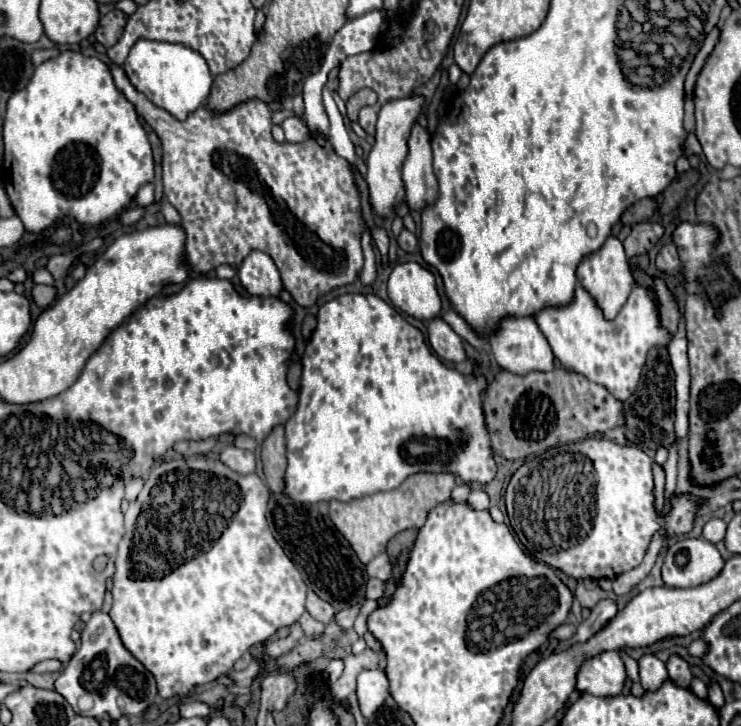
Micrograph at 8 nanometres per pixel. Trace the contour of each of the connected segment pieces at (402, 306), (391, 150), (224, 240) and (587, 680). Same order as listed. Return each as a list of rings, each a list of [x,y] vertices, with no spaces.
[[[418,262],[394,266],[388,278],[388,296],[398,310],[418,320],[432,320],[442,308],[434,274]]]
[[[406,96],[388,100],[380,114],[378,114],[378,126],[376,126],[376,144],[372,146],[372,152],[366,160],[368,164],[368,188],[370,188],[370,202],[376,214],[388,216],[400,202],[404,202],[404,182],[402,182],[402,164],[408,154],[408,138],[412,126],[418,122],[418,118],[424,112],[424,96]]]
[[[110,64],[110,72],[116,88],[134,104],[136,112],[152,126],[162,142],[164,194],[182,218],[188,264],[194,272],[206,274],[220,264],[234,268],[248,252],[262,250],[272,256],[292,300],[306,308],[314,306],[326,292],[352,284],[360,276],[364,264],[360,238],[366,230],[360,210],[360,190],[350,162],[334,152],[326,136],[314,134],[298,144],[276,142],[270,132],[272,112],[268,104],[258,98],[240,102],[228,112],[214,112],[202,104],[186,120],[176,120],[138,92],[126,78],[122,66]]]
[[[600,652],[586,658],[576,674],[576,690],[592,696],[616,696],[626,682],[626,670],[618,652]]]

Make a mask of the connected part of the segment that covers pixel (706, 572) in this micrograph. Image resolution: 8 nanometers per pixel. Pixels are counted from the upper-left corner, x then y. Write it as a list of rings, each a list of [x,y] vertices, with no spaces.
[[[684,538],[668,548],[662,580],[670,588],[690,588],[710,582],[724,568],[724,558],[704,538]]]

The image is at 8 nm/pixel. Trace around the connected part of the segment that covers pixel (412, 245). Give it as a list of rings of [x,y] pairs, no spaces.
[[[402,228],[400,236],[398,236],[396,240],[398,240],[398,246],[400,246],[404,252],[414,252],[414,250],[416,250],[416,246],[418,246],[416,236],[414,236],[412,232],[408,232],[406,228]]]

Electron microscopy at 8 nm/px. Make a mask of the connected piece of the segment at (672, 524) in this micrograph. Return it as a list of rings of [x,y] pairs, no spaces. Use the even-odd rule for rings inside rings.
[[[586,438],[582,442],[574,442],[570,452],[586,456],[586,460],[594,464],[594,476],[598,476],[598,484],[594,484],[594,528],[590,528],[590,536],[586,536],[582,544],[574,544],[574,548],[566,548],[566,552],[546,552],[548,566],[562,570],[566,576],[576,580],[612,580],[642,562],[650,540],[658,530],[666,530],[668,538],[688,534],[692,530],[696,512],[704,498],[690,494],[673,495],[669,514],[658,514],[654,508],[652,460],[640,448],[620,446],[606,438]]]

